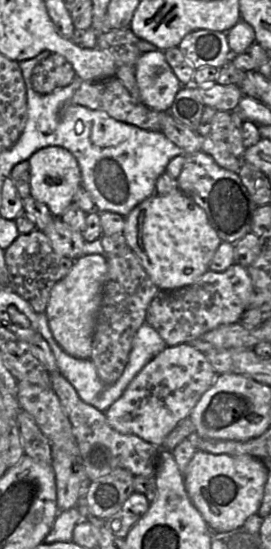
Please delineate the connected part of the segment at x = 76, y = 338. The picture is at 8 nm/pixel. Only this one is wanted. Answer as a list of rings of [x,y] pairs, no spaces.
[[[83,255],[74,261],[69,273],[50,291],[45,310],[50,330],[60,347],[75,358],[90,359],[95,320],[106,277],[107,260],[104,255]]]

